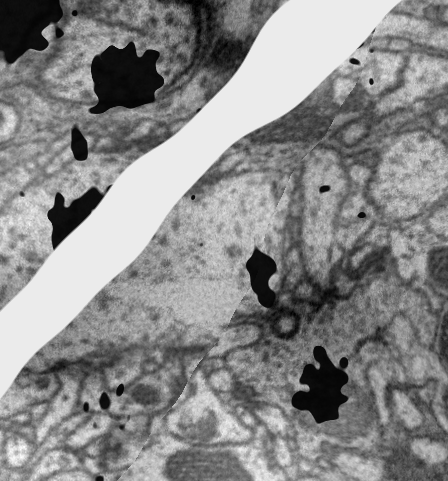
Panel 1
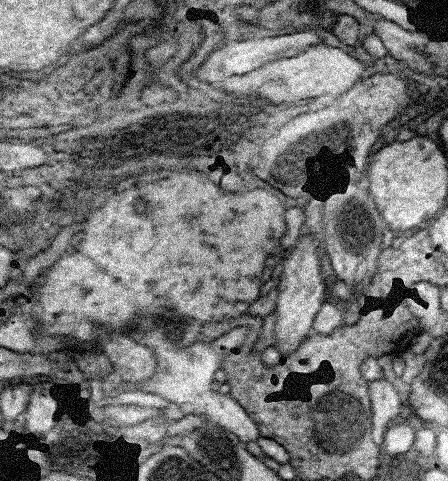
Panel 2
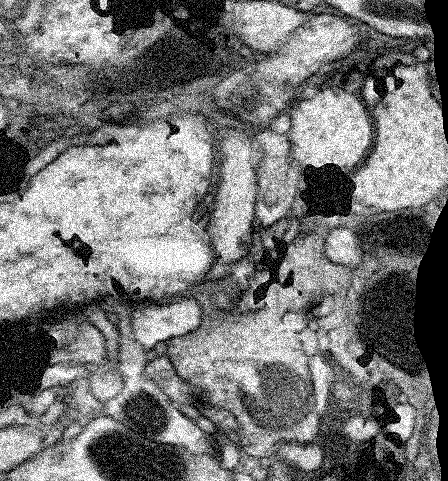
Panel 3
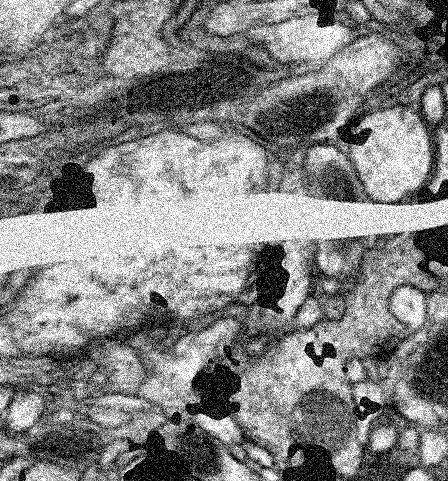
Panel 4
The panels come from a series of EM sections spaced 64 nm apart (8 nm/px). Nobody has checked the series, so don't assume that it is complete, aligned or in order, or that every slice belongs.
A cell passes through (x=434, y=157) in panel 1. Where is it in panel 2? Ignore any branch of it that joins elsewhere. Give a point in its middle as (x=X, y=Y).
(x=410, y=181)

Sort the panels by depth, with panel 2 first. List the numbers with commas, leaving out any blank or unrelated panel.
2, 4, 3, 1

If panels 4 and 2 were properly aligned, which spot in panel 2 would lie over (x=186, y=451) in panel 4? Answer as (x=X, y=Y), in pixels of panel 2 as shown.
(x=201, y=445)

